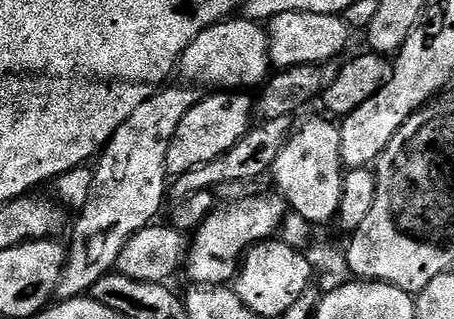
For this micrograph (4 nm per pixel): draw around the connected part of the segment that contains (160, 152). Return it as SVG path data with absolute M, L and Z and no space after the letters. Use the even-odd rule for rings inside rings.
M227 17L220 23L205 27L191 41L188 49L178 59L166 83L148 101L142 102L136 112L124 121L124 125L120 125L120 129L116 129L114 136L97 156L98 168L89 180L92 193L89 201L77 212L78 220L74 223L74 232L70 235L70 243L68 242L66 264L60 273L58 288L54 290L55 300L83 298L90 292L92 285L100 281L100 277L111 274L117 268L120 253L124 245L128 245L130 238L137 231L151 226L157 220L154 218L161 213L162 202L165 201L166 195L168 199L168 172L166 170L168 145L180 121L188 112L200 101L206 99L208 93L217 92L219 88L226 93L233 92L235 89L250 89L246 87L257 88L271 74L271 71L270 33L261 22L245 17Z

